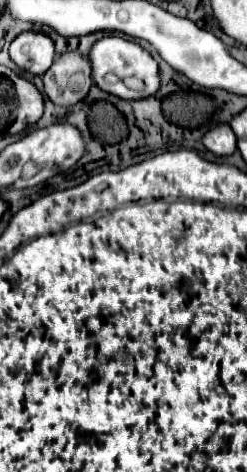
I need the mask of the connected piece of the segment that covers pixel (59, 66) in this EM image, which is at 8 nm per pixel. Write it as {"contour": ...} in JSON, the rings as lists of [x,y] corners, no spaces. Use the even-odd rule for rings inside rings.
{"contour":[[[79,51],[63,53],[55,57],[43,75],[43,83],[51,103],[69,109],[87,97],[91,89],[91,65]]]}

